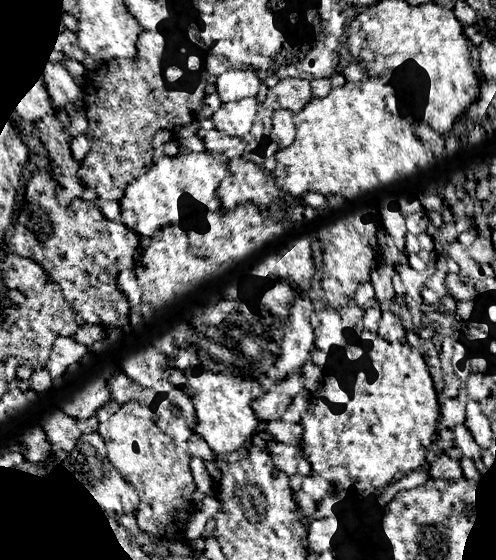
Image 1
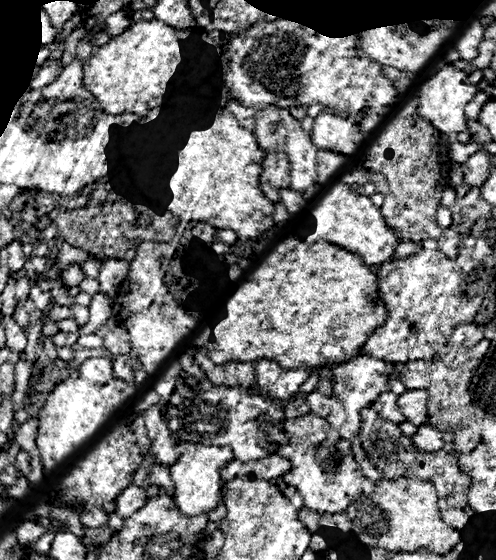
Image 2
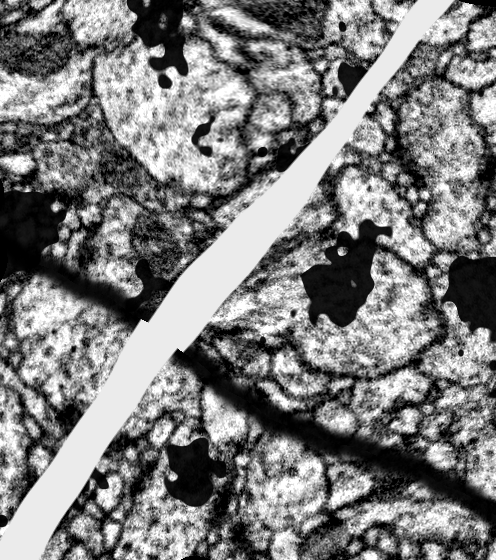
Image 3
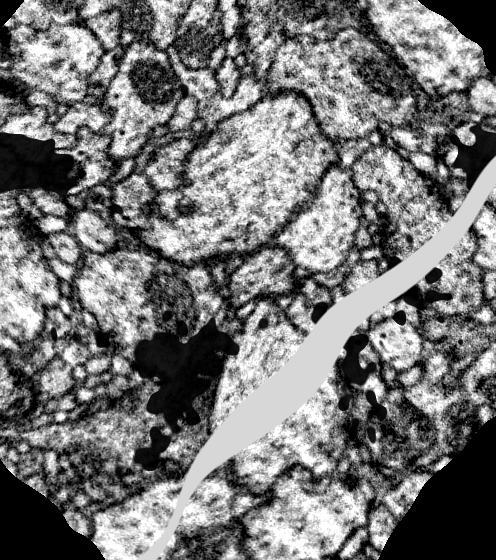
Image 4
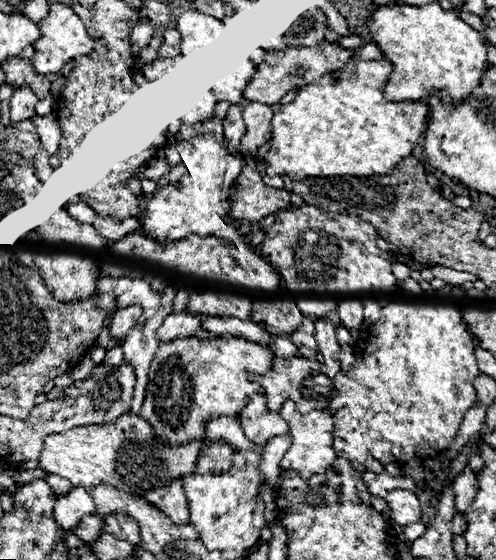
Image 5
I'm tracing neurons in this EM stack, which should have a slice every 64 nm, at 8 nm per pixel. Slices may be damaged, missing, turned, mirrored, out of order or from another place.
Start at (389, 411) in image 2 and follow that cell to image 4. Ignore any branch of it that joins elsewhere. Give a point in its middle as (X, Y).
(228, 77)

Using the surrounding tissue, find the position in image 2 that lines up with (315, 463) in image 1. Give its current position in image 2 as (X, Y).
(105, 493)

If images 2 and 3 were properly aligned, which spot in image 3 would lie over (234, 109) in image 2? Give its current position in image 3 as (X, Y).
(212, 38)

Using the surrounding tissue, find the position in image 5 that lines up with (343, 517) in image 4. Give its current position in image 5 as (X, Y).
(397, 20)

